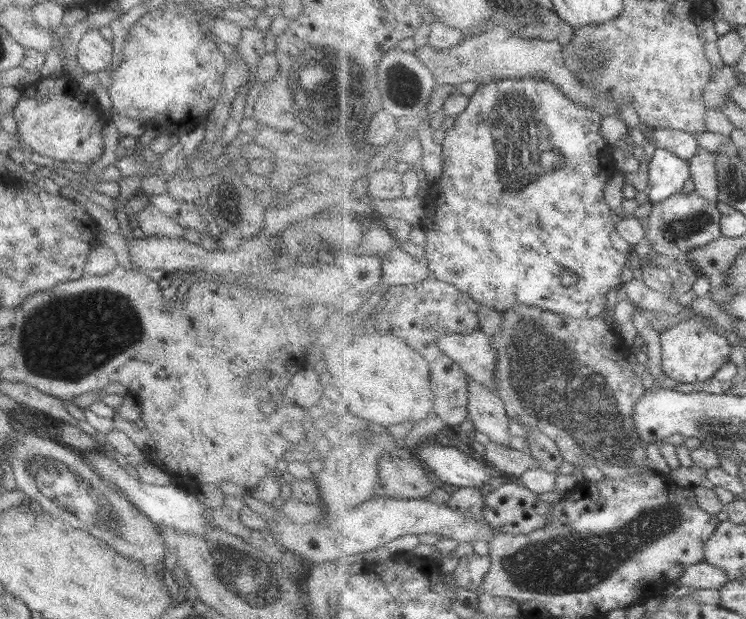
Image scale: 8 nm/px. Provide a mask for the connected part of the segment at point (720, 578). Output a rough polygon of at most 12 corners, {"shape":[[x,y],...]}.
{"shape":[[705,562],[687,568],[676,588],[715,589],[727,573]]}

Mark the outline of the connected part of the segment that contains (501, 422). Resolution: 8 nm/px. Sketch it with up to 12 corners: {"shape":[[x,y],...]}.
{"shape":[[470,378],[470,417],[493,443],[511,444],[505,403]]}

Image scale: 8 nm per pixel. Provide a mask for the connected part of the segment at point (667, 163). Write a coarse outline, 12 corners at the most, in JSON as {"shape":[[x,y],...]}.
{"shape":[[656,148],[648,165],[652,204],[679,193],[688,161]]}

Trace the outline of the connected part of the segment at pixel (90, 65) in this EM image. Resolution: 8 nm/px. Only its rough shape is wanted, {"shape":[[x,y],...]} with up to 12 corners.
{"shape":[[88,28],[77,43],[85,73],[109,71],[111,43]]}

